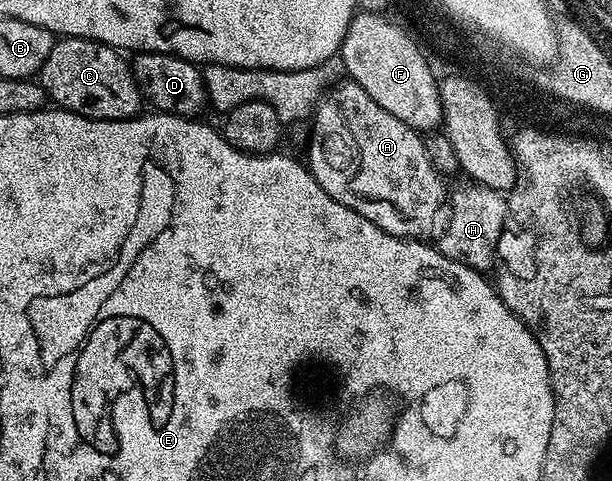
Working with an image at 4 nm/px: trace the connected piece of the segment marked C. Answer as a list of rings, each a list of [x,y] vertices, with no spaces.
[[[64,36],[56,39],[49,58],[41,65],[37,73],[37,82],[47,92],[48,101],[64,112],[76,112],[78,116],[88,116],[91,120],[131,120],[140,115],[145,101],[131,75],[128,61],[122,60],[120,53],[108,44],[98,44],[95,40],[86,40],[84,36]]]

